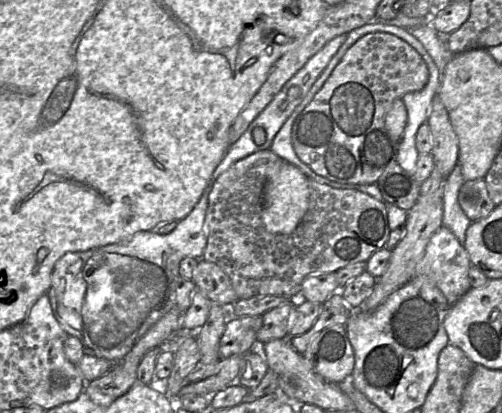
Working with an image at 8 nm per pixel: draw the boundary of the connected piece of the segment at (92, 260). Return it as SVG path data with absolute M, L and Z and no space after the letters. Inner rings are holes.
M341 34L330 40L283 86L241 137L231 144L198 203L184 219L177 222L172 232L160 235L140 231L103 247L67 252L55 263L47 290L52 311L66 334L81 341L84 354L107 359L113 364L120 362L136 342L176 306L176 282L180 277L181 260L185 257L201 259L204 254L207 242L206 211L216 179L238 160L271 148L279 130L301 104L346 38L347 34ZM291 87L299 87L301 92L288 104L287 95ZM258 127L266 133L266 141L261 145L256 145L252 137L253 130Z

